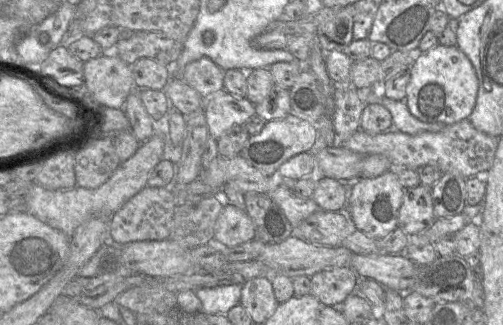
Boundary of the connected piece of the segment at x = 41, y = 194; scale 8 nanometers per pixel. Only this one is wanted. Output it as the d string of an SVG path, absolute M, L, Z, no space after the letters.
M152 135L140 143L135 154L122 162L103 185L95 189L76 185L70 189L49 190L35 182L25 196L28 212L70 237L88 218L95 215L113 215L132 196L147 186L150 173L163 159L164 144L163 138Z

